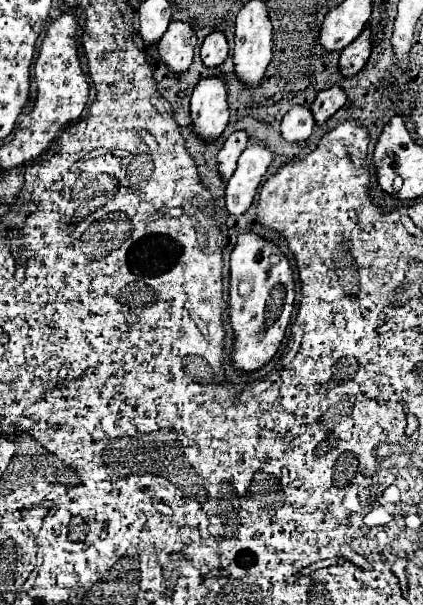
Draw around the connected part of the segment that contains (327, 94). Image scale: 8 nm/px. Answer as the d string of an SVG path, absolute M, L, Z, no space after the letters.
M333 85L327 91L321 91L311 105L315 125L323 125L325 121L329 121L345 105L345 99L347 97L339 85Z

